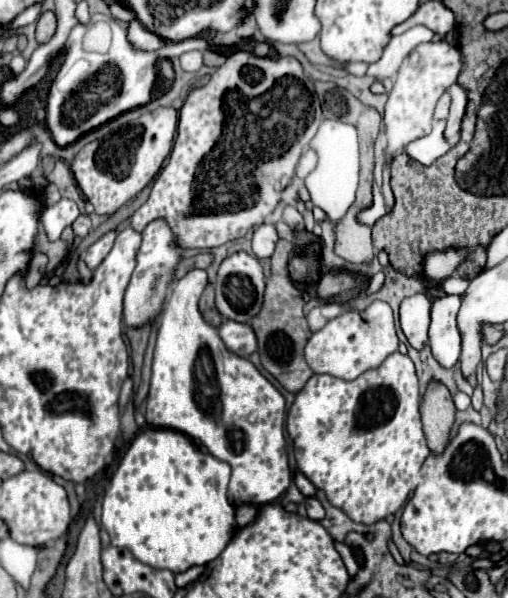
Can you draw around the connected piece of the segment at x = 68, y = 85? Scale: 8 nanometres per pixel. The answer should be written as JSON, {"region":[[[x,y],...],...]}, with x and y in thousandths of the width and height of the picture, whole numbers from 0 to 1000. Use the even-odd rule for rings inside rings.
{"region":[[[219,32],[219,45],[222,69],[215,89],[171,89],[156,75],[140,75],[124,89],[124,109],[93,162],[93,216],[116,246],[140,242],[163,222],[175,222],[226,199],[230,192],[297,169],[297,149],[309,132],[305,102],[313,95],[325,95],[329,85],[266,82],[250,65],[246,42],[234,42],[226,32]]]}

